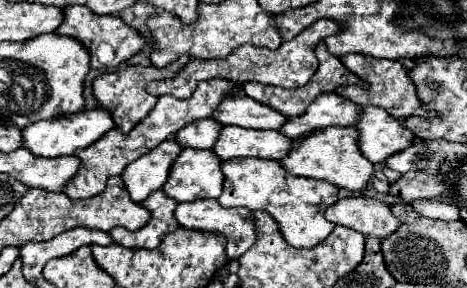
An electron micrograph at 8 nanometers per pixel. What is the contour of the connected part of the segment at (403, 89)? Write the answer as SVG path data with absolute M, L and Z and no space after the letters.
M345 54L341 58L341 62L353 72L357 74L361 80L369 82L369 88L361 88L361 86L345 86L345 88L337 88L335 92L345 96L347 100L353 100L355 104L361 104L361 106L381 106L385 108L391 116L395 118L409 118L413 114L419 114L419 116L427 116L429 112L425 110L421 98L417 96L417 90L415 90L415 84L413 80L409 78L409 72L407 68L401 64L401 62L393 62L393 60L379 60L379 58L373 58L373 56L363 56L363 54Z

